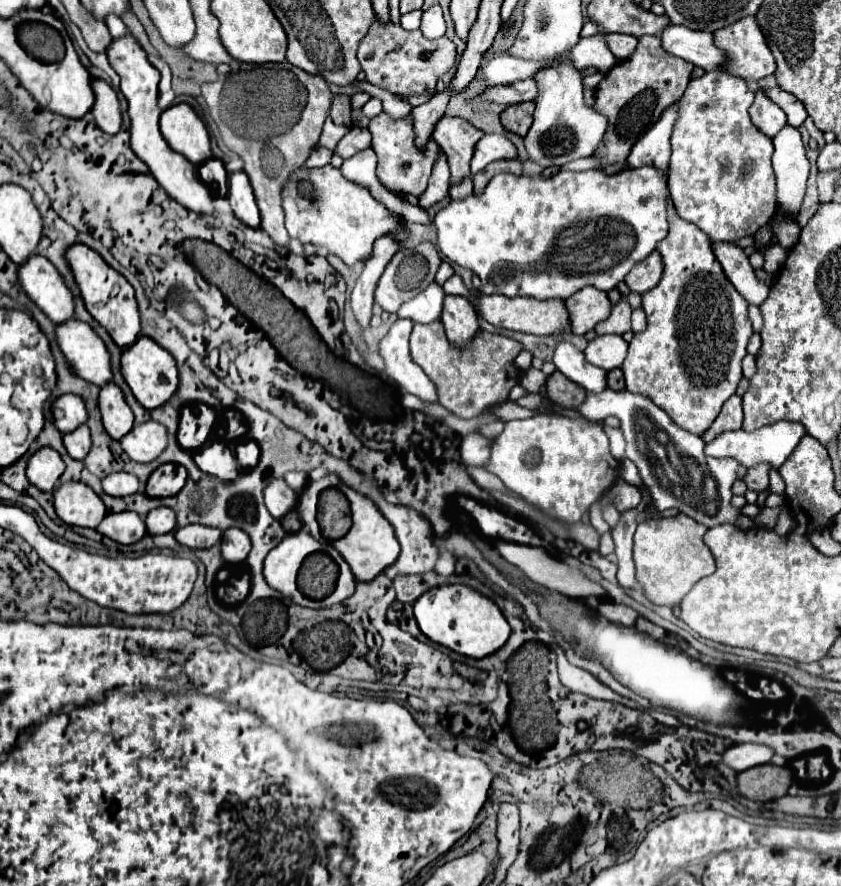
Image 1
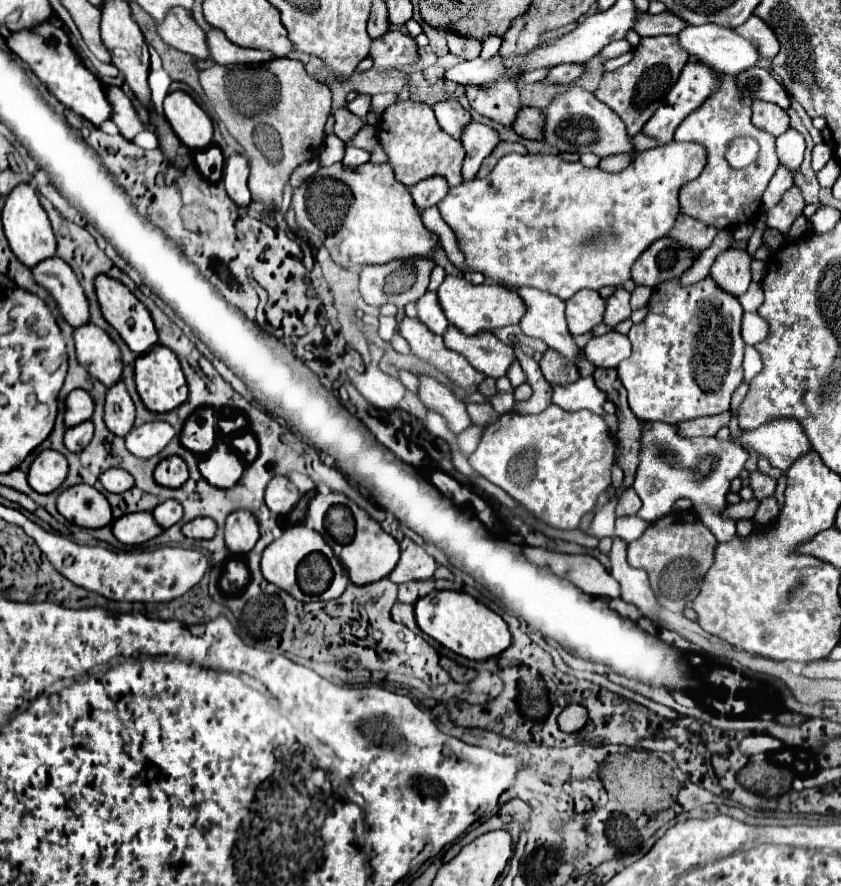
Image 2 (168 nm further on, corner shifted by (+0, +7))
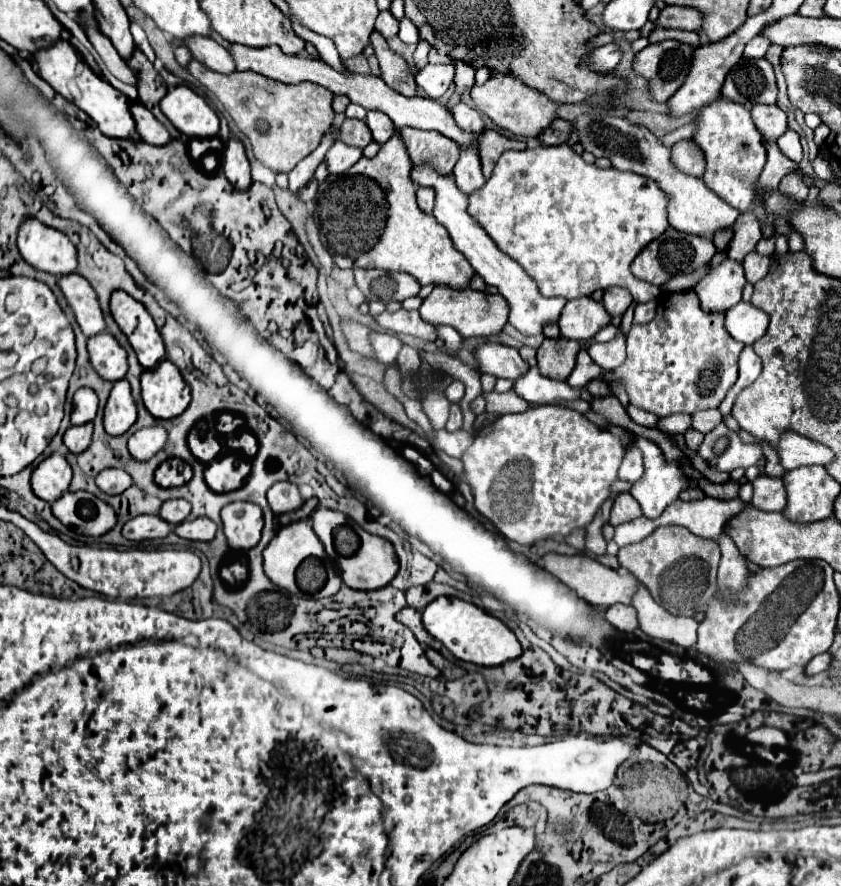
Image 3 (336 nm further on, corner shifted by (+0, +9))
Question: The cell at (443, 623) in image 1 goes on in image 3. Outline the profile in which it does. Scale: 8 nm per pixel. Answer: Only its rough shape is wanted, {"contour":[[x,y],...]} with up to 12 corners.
{"contour":[[437,597],[423,625],[461,661],[495,667],[521,655],[503,621]]}

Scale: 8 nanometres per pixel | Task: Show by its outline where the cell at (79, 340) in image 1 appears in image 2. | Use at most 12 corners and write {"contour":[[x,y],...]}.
{"contour":[[101,327],[75,329],[79,363],[105,387],[121,381],[119,347]]}

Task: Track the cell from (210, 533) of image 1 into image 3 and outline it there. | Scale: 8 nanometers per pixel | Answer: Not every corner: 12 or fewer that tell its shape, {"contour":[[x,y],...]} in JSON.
{"contour":[[197,517],[183,521],[175,533],[191,541],[211,541],[217,525]]}

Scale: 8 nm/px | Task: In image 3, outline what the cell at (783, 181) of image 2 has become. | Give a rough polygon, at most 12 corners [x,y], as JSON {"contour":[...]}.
{"contour":[[755,105],[751,117],[761,135],[775,143],[787,131],[777,105]]}

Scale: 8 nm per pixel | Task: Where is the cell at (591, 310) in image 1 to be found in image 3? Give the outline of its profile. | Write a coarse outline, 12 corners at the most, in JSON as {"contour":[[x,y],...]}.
{"contour":[[591,297],[567,301],[557,325],[567,339],[591,339],[609,321]]}

